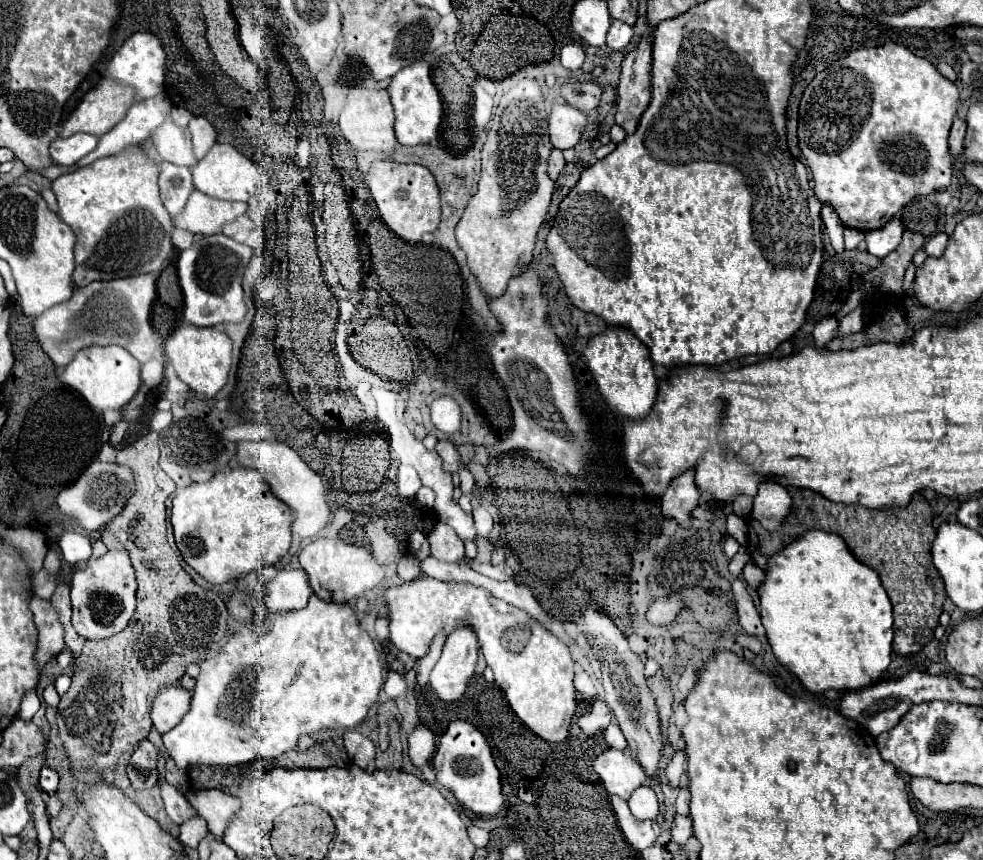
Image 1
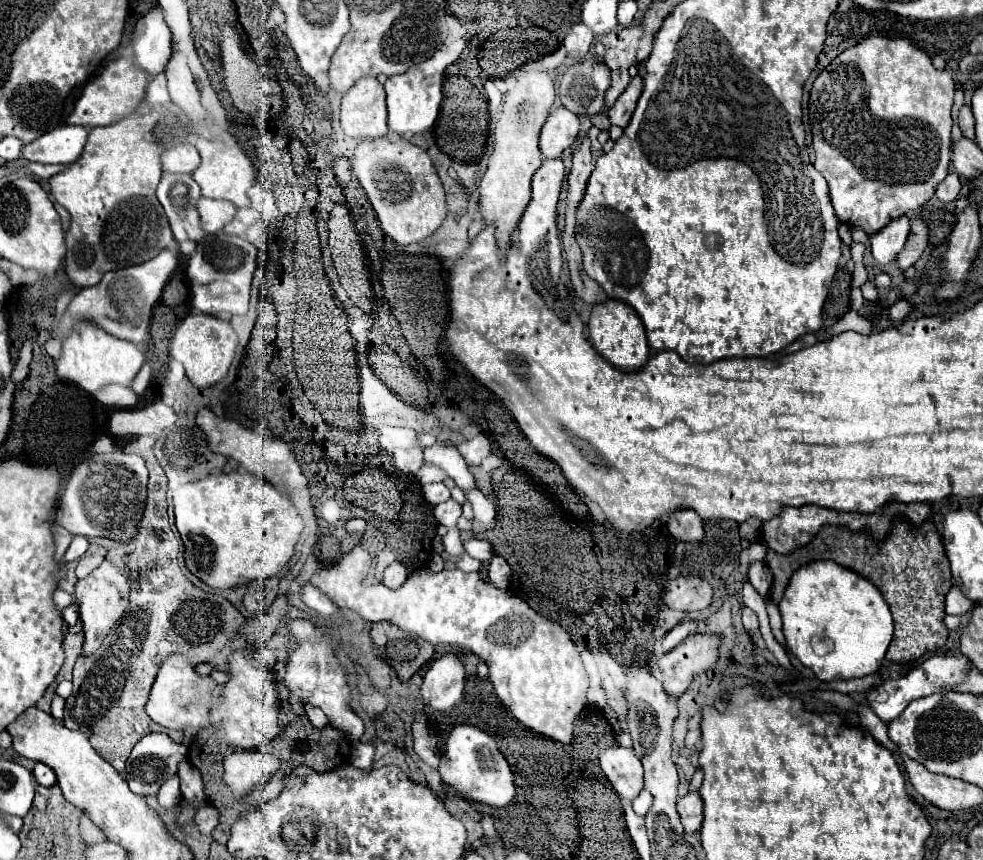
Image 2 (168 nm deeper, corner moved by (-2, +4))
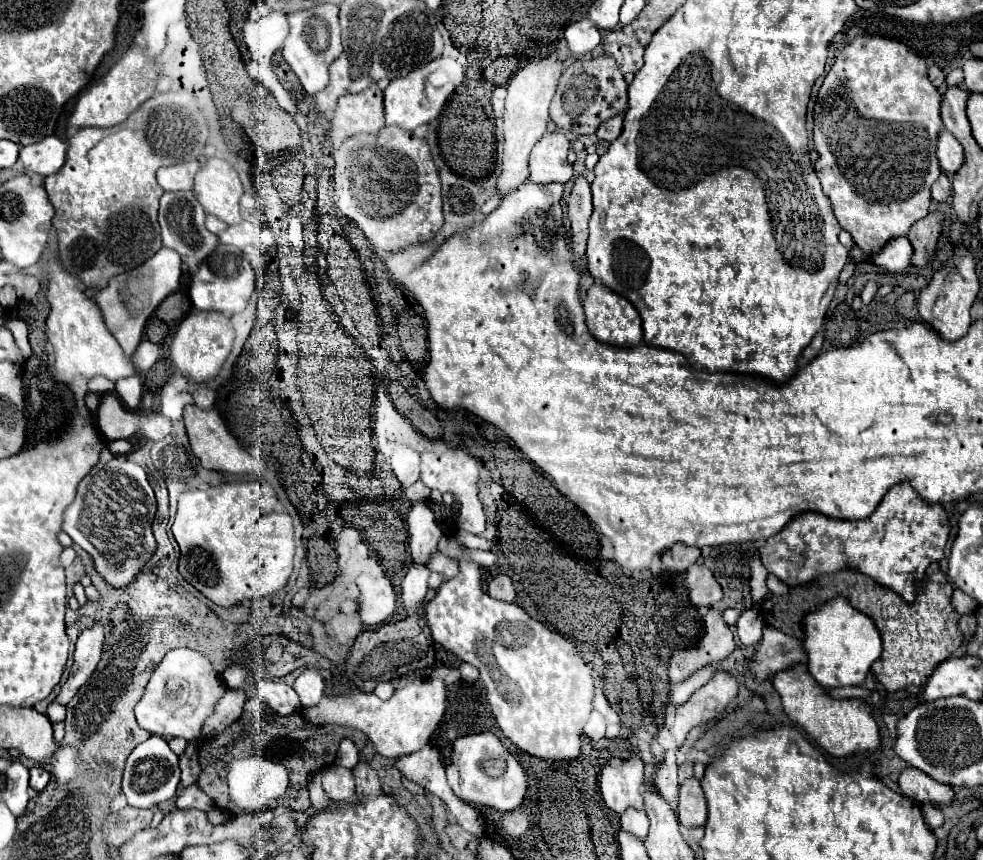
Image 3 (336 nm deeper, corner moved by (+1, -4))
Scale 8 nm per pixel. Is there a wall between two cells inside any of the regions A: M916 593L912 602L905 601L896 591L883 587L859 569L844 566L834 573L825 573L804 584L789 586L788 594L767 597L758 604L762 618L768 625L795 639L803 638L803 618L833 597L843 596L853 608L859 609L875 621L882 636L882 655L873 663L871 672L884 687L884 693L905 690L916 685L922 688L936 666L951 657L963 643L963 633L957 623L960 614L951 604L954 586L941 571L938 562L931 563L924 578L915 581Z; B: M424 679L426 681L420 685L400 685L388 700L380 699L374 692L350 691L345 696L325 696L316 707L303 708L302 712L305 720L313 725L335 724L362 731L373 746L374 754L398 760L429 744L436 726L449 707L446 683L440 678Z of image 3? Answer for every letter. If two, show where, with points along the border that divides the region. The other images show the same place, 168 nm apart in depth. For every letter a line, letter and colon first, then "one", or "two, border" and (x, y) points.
A: one
B: one

